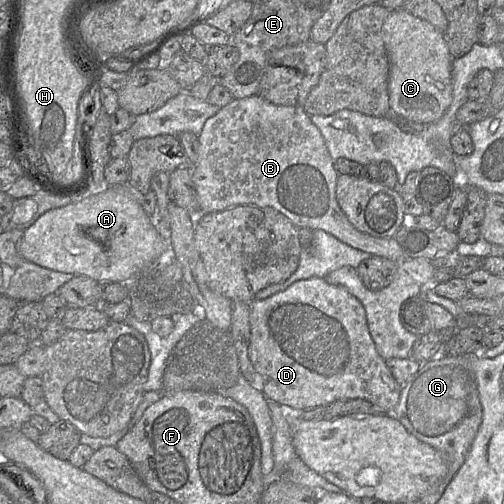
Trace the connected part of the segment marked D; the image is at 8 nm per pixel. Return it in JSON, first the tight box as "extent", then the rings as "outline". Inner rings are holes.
{"extent":[249,277,402,414],"outline":[[[312,277],[298,280],[284,291],[280,291],[263,300],[250,303],[250,347],[249,358],[258,373],[258,387],[270,401],[287,405],[295,410],[306,410],[328,405],[336,401],[363,399],[372,403],[381,413],[392,414],[400,400],[402,385],[394,378],[386,365],[386,360],[378,353],[367,325],[366,312],[361,302],[344,287],[328,284],[324,278]]]}

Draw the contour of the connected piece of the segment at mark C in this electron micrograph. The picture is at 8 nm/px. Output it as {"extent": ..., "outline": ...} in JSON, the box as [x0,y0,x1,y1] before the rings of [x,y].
{"extent":[382,8,452,124],"outline":[[[402,8],[391,10],[382,26],[389,62],[390,109],[408,120],[429,124],[440,119],[452,102],[451,56],[443,33]]]}

